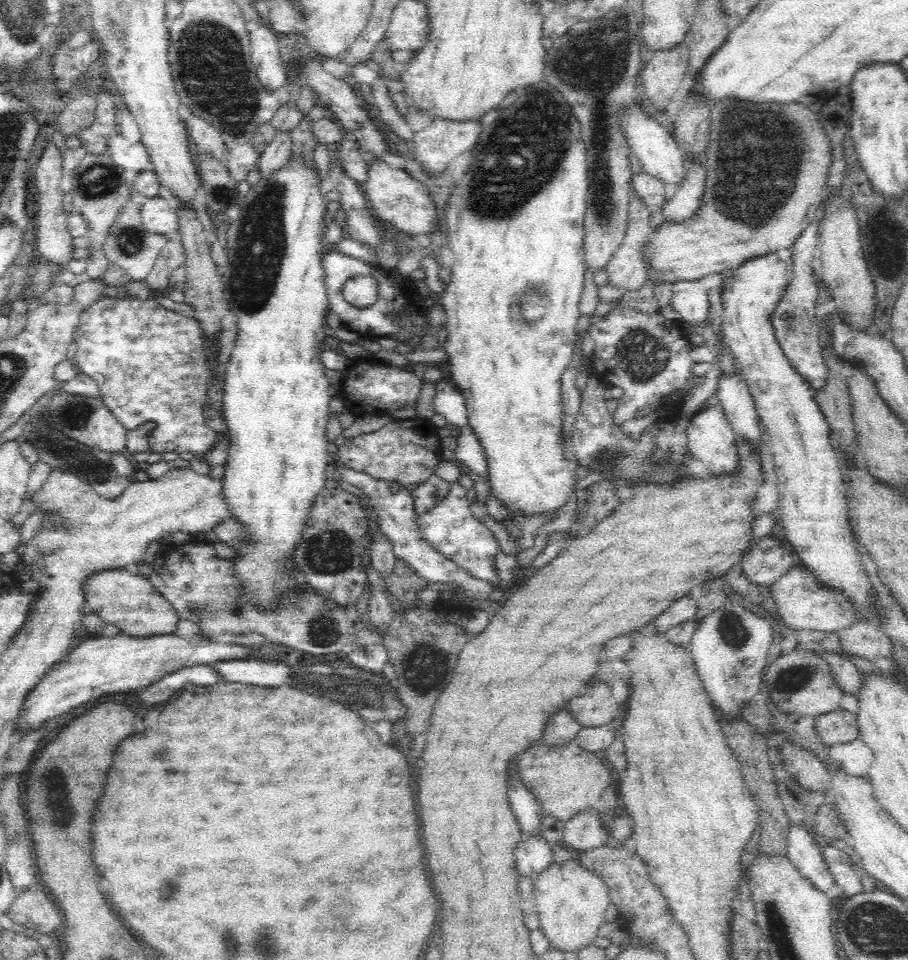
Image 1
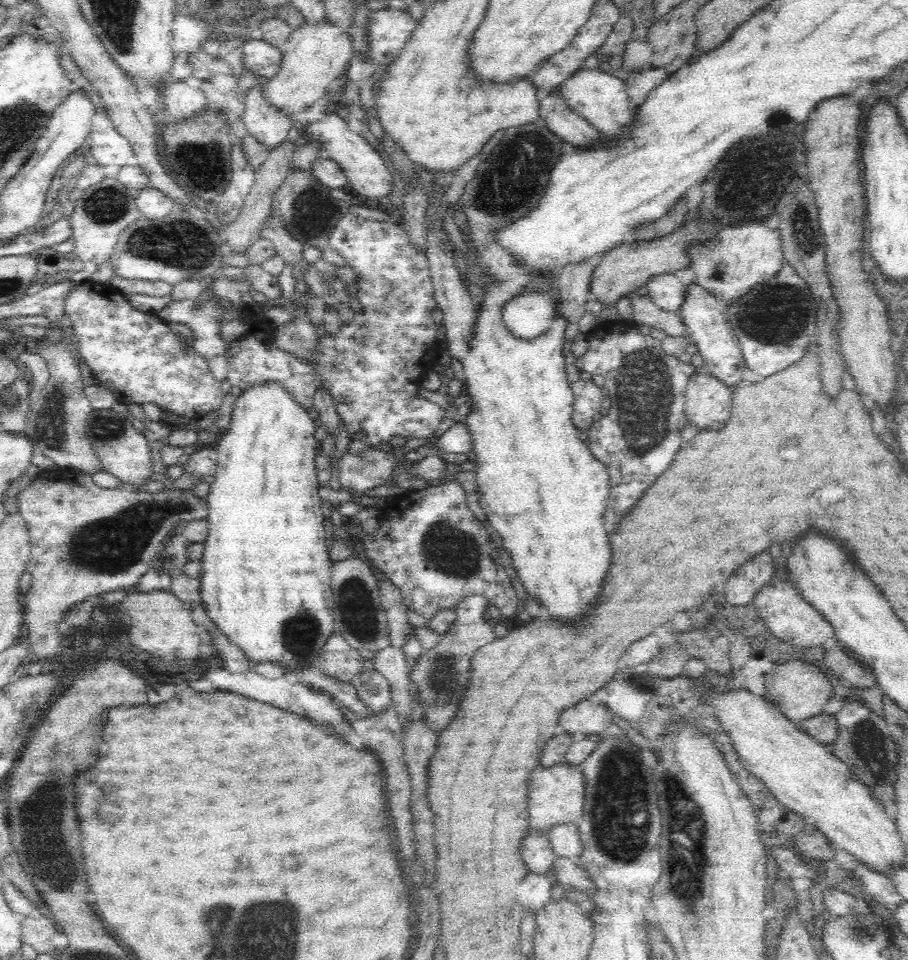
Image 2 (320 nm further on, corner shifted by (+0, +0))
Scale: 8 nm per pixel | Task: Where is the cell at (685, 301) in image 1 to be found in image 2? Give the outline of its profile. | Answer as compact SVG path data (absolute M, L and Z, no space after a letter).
M676 270L670 274L653 276L646 280L644 292L662 310L678 313L682 300L686 298L686 284L680 278L684 274L686 270Z

